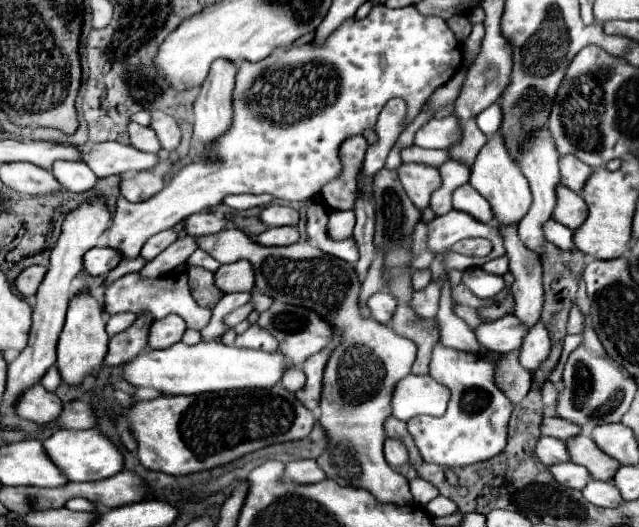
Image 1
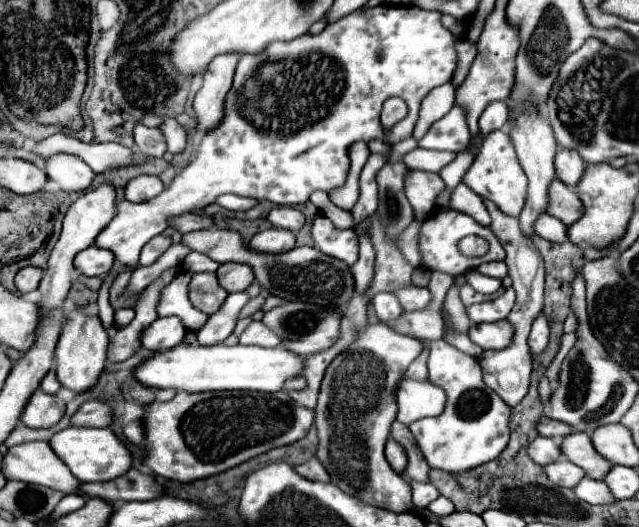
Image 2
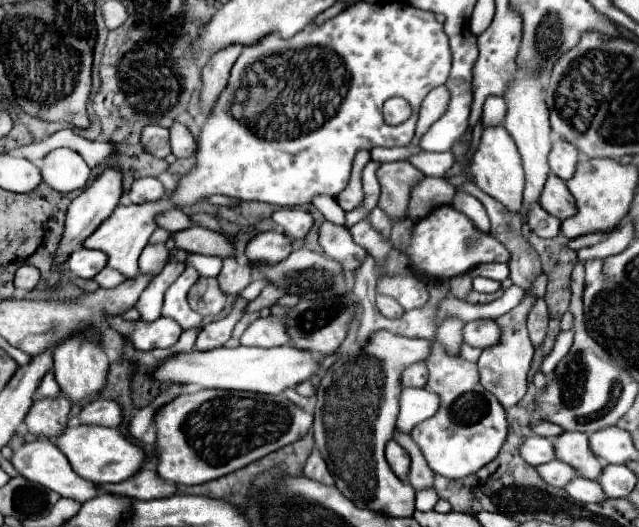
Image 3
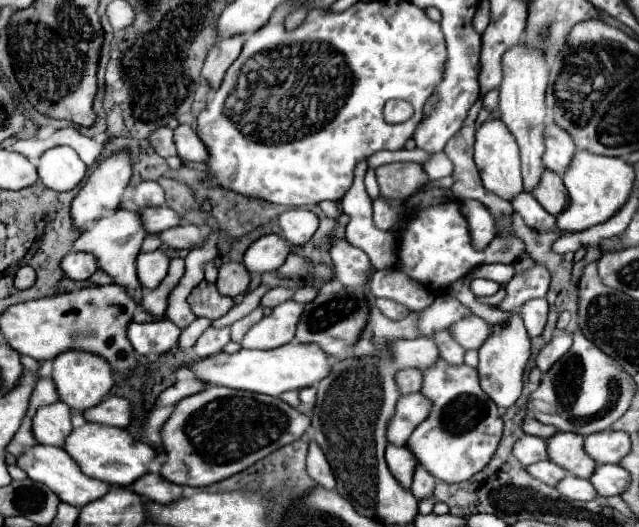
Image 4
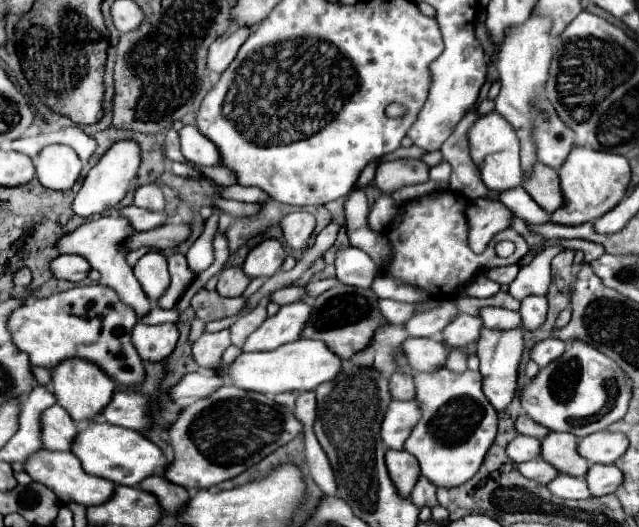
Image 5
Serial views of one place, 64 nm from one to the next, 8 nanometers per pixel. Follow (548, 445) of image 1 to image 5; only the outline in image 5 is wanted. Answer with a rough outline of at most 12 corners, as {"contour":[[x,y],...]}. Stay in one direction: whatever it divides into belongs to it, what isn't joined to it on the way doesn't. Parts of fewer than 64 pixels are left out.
{"contour":[[516,436],[506,454],[516,464],[538,458],[540,440]]}

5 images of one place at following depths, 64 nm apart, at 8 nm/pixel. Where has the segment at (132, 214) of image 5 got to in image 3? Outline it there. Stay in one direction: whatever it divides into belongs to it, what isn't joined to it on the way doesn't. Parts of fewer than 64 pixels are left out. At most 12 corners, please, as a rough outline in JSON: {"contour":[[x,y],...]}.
{"contour":[[180,210],[158,214],[156,224],[168,232],[192,226]]}

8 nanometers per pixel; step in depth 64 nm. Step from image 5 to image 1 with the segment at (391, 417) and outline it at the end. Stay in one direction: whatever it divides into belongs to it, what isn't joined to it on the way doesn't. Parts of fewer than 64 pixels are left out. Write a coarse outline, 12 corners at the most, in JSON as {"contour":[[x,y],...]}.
{"contour":[[408,374],[394,388],[392,416],[442,416],[450,392]]}

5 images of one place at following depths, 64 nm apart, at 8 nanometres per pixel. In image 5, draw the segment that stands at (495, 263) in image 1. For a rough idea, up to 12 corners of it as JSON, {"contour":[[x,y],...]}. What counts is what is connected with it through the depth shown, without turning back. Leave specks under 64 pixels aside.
{"contour":[[500,266],[484,272],[498,284],[512,284],[516,266]]}

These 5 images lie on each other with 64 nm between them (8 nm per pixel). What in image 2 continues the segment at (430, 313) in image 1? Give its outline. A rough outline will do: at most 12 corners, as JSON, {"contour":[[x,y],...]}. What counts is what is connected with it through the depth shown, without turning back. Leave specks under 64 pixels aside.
{"contour":[[400,286],[394,296],[404,310],[422,310],[430,302],[428,288]]}

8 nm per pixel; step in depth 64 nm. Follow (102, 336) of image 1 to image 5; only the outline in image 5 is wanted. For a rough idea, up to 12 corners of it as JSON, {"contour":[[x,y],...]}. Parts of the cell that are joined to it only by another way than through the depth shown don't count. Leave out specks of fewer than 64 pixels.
{"contour":[[88,360],[52,370],[56,402],[72,420],[92,422],[116,384]]}

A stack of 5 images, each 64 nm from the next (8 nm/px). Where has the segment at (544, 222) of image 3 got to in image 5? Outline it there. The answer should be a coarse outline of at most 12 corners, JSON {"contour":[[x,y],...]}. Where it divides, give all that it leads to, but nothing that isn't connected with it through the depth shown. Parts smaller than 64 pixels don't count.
{"contour":[[518,186],[498,200],[530,224],[548,222],[548,214]]}

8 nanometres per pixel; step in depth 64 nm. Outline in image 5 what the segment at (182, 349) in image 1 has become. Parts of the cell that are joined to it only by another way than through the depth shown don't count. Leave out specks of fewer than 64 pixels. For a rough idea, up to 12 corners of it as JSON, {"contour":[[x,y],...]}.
{"contour":[[322,340],[242,352],[220,376],[244,390],[308,392],[342,372]]}

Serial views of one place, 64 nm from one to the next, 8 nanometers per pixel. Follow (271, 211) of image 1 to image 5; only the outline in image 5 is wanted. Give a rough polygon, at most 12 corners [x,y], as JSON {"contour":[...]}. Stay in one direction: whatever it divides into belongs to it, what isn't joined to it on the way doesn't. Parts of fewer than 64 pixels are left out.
{"contour":[[294,212],[280,222],[286,244],[306,250],[314,220],[308,212]]}

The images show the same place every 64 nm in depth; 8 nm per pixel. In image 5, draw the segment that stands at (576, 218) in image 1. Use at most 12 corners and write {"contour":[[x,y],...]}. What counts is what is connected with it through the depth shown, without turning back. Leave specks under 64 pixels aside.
{"contour":[[534,164],[522,186],[546,212],[562,206],[558,170]]}

